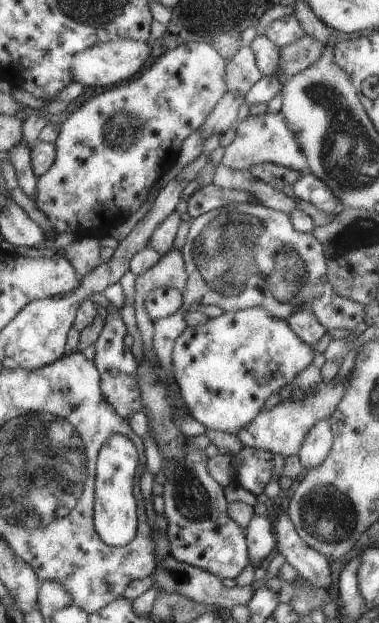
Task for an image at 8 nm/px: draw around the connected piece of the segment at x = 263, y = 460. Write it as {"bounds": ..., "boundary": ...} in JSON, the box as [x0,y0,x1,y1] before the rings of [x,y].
{"bounds":[231,447,272,496],"boundary":[[[243,447],[235,457],[240,466],[235,481],[231,483],[236,486],[239,484],[254,496],[262,495],[263,488],[271,477],[272,453]]]}

